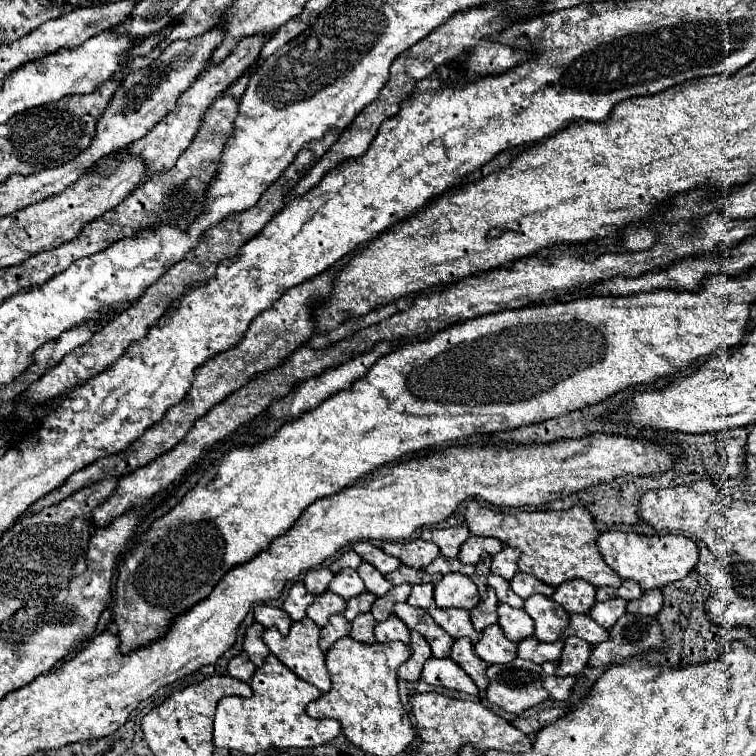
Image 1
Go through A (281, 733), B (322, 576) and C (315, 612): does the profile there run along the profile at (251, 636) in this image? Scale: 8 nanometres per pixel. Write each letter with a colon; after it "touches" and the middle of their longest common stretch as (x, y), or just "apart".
A: touches (264, 661)
B: apart
C: apart

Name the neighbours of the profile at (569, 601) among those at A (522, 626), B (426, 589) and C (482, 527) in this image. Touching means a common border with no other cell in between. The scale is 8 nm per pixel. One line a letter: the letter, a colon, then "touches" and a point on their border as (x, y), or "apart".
A: apart
B: apart
C: touches (577, 578)

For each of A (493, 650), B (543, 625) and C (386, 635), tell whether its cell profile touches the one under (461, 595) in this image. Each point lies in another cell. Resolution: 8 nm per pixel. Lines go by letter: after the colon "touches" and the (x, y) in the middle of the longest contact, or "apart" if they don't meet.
A: apart
B: apart
C: apart

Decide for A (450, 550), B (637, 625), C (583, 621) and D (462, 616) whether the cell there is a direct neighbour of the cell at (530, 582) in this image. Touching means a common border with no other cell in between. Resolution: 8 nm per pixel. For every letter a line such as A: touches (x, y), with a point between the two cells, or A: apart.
A: apart
B: apart
C: apart
D: apart

